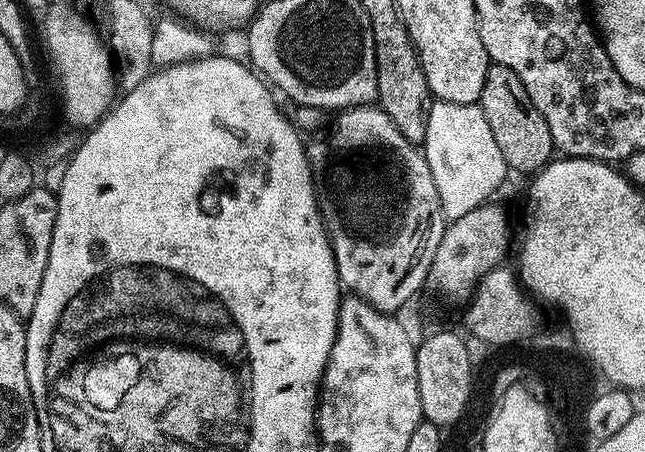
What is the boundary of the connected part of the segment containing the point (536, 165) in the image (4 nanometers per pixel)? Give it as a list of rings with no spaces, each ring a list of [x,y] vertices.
[[[489,63],[486,82],[482,86],[478,103],[482,113],[486,114],[486,121],[490,124],[491,133],[498,142],[507,167],[513,173],[516,171],[535,174],[549,164],[554,156],[550,126],[546,126],[546,118],[538,114],[538,106],[530,102],[530,94],[526,94],[522,78],[518,78],[518,74],[510,70],[510,66]]]

